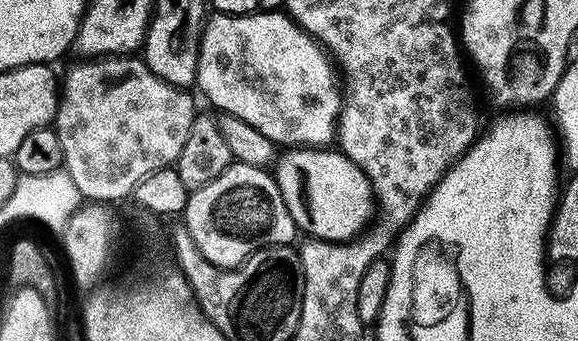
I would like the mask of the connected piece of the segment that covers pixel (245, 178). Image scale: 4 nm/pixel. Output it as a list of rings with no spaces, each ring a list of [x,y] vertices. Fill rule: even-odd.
[[[233,161],[232,166],[226,168],[222,176],[218,176],[218,180],[210,180],[210,184],[189,193],[182,215],[182,226],[194,240],[199,254],[206,256],[210,264],[229,270],[242,264],[254,251],[264,246],[290,246],[297,241],[295,238],[298,220],[290,212],[288,203],[285,191],[278,188],[275,177],[265,167]]]

